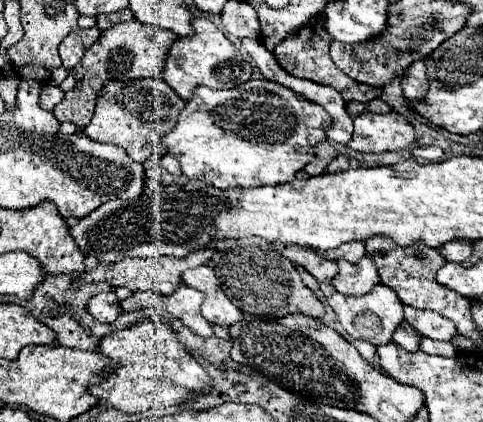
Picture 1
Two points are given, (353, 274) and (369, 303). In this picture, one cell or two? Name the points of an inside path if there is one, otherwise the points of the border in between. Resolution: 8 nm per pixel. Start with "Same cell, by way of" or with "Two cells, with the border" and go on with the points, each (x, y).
Two cells, with the border (337, 291), (348, 296), (358, 297), (368, 294), (368, 292), (374, 289), (376, 284), (380, 283)

